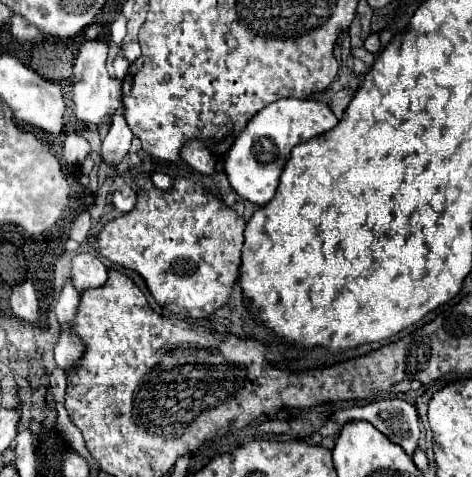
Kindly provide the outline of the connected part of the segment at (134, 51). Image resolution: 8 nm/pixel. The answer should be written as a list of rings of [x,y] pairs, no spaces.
[[[128,42],[122,46],[122,56],[132,64],[136,58],[140,58],[140,44],[138,42]]]

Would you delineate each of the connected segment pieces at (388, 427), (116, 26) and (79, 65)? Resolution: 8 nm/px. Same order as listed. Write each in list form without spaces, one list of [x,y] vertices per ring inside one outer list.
[[[400,398],[376,400],[368,406],[354,406],[344,412],[344,422],[366,420],[378,428],[388,440],[400,444],[406,454],[412,454],[418,448],[420,428],[416,408]]]
[[[120,14],[120,16],[116,18],[116,22],[112,24],[112,34],[110,34],[110,38],[112,38],[112,42],[116,42],[118,46],[122,46],[124,36],[126,36],[126,18],[124,18],[124,14]]]
[[[86,40],[80,44],[76,64],[74,64],[74,84],[72,84],[72,100],[76,102],[76,118],[82,122],[100,124],[106,114],[114,114],[116,108],[122,106],[122,88],[118,80],[112,80],[106,72],[108,58],[108,40]]]

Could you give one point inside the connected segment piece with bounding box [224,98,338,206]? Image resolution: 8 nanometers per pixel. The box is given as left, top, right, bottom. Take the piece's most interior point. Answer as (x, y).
(253, 164)

